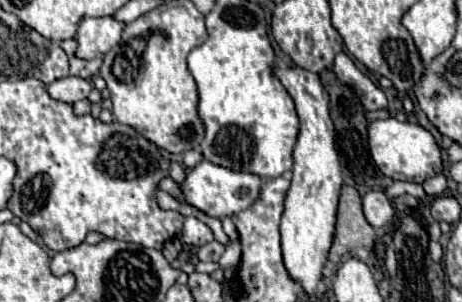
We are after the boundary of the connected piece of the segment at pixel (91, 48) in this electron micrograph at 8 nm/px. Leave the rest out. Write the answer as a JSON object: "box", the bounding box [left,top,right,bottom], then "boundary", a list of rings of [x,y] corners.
{"box":[74,16,124,60],"boundary":[[[112,16],[82,20],[78,26],[78,32],[74,36],[74,40],[78,44],[76,58],[82,58],[82,60],[102,58],[104,52],[108,52],[120,40],[122,28],[124,28],[124,24],[120,24]]]}

